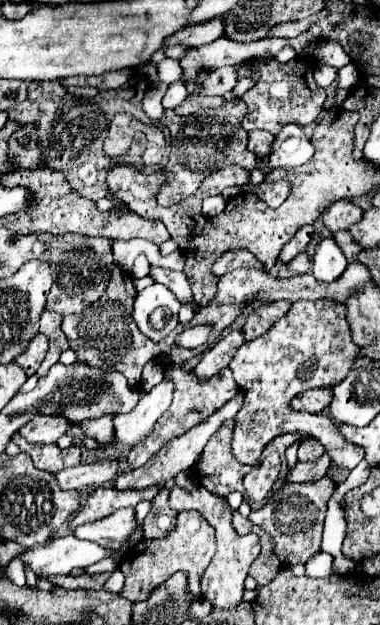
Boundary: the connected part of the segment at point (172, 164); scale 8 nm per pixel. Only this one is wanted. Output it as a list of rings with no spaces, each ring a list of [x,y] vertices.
[[[241,98],[229,100],[223,108],[201,110],[193,116],[177,116],[173,110],[165,110],[161,122],[171,132],[171,156],[167,162],[167,182],[157,194],[157,202],[161,206],[171,206],[185,200],[199,188],[209,172],[221,166],[239,164],[247,170],[255,168],[257,156],[247,150],[247,132],[241,126],[245,114],[247,106]]]

